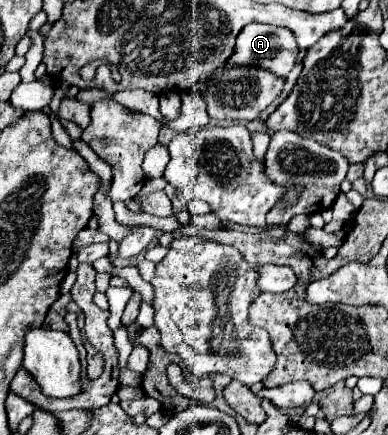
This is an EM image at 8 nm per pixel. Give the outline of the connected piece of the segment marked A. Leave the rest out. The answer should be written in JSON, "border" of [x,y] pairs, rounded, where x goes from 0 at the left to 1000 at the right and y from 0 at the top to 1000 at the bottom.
{"border":[[[639,55],[629,60],[629,69],[619,69],[613,87],[608,87],[608,106],[603,106],[603,120],[598,120],[598,133],[588,133],[588,143],[567,147],[557,161],[526,170],[505,202],[510,207],[526,207],[546,175],[577,166],[577,161],[598,161],[608,152],[660,152],[660,156],[675,156],[675,161],[691,161],[722,179],[737,179],[747,170],[747,161],[758,156],[763,147],[763,129],[768,129],[768,106],[763,106],[763,87],[758,78],[742,69],[742,64],[727,64],[727,60],[701,60],[701,55]]]}

